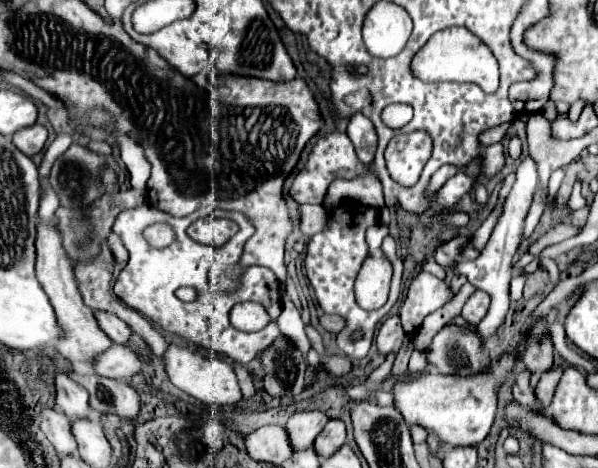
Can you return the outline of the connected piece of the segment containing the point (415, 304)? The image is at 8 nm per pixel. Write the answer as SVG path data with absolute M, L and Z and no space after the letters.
M422 271L416 273L408 289L408 301L404 301L404 305L400 307L404 331L408 335L414 335L422 325L424 317L450 303L452 297L454 293L446 281L440 281L430 273L422 273Z

